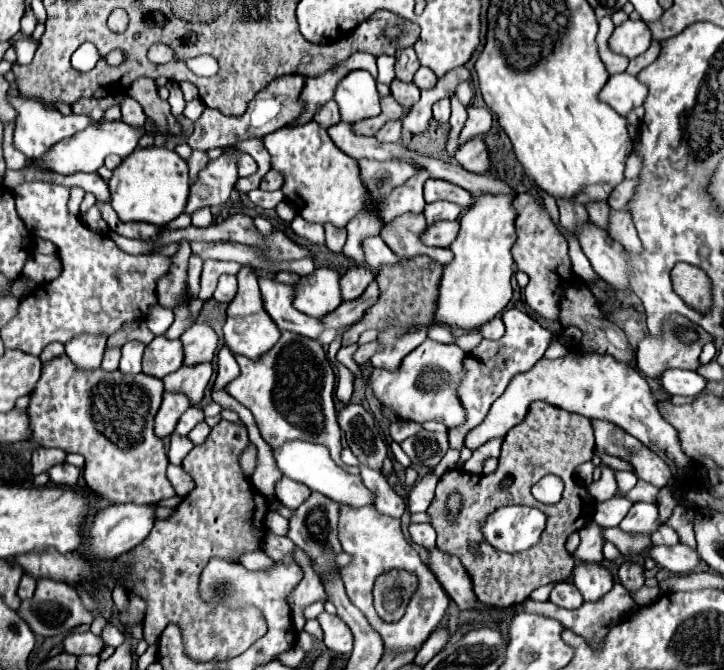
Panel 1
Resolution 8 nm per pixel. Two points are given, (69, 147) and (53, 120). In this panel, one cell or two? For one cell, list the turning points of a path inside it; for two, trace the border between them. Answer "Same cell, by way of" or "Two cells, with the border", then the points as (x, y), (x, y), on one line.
Two cells, with the border (31, 160), (39, 160), (51, 151), (52, 146), (61, 142), (64, 138), (70, 138), (77, 131), (85, 130), (96, 122)

